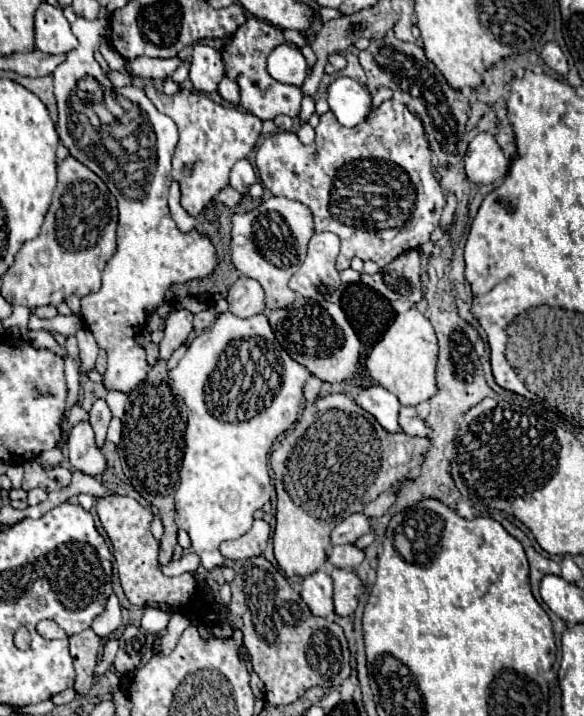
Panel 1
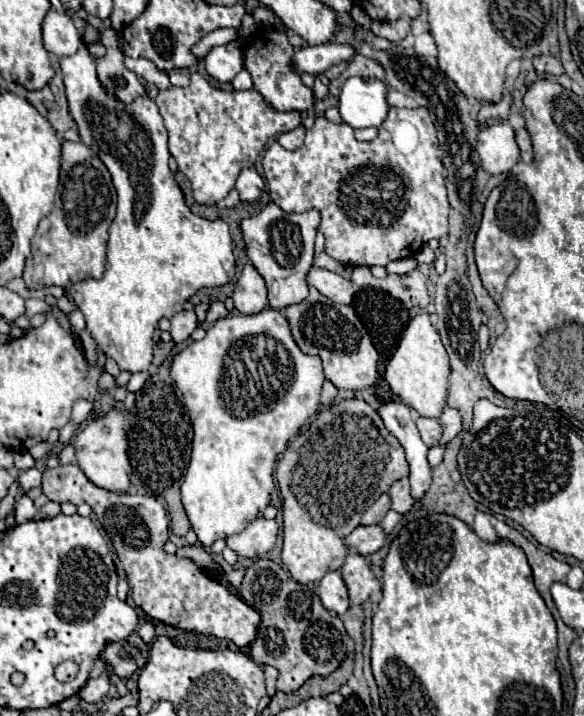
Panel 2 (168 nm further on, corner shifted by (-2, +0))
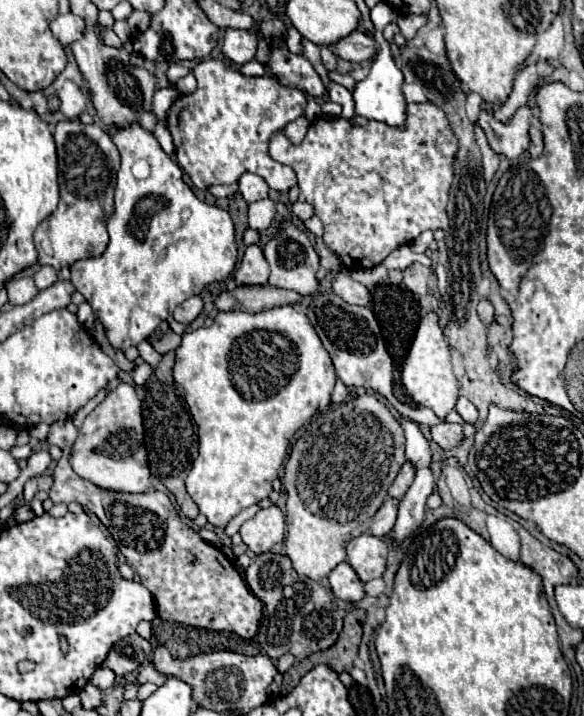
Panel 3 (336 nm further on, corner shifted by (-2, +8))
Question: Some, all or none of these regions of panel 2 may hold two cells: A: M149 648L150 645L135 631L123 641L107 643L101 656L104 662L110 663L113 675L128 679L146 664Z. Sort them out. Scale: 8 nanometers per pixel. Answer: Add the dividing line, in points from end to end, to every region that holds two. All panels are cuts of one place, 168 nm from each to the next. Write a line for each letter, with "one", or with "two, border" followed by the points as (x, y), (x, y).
A: one

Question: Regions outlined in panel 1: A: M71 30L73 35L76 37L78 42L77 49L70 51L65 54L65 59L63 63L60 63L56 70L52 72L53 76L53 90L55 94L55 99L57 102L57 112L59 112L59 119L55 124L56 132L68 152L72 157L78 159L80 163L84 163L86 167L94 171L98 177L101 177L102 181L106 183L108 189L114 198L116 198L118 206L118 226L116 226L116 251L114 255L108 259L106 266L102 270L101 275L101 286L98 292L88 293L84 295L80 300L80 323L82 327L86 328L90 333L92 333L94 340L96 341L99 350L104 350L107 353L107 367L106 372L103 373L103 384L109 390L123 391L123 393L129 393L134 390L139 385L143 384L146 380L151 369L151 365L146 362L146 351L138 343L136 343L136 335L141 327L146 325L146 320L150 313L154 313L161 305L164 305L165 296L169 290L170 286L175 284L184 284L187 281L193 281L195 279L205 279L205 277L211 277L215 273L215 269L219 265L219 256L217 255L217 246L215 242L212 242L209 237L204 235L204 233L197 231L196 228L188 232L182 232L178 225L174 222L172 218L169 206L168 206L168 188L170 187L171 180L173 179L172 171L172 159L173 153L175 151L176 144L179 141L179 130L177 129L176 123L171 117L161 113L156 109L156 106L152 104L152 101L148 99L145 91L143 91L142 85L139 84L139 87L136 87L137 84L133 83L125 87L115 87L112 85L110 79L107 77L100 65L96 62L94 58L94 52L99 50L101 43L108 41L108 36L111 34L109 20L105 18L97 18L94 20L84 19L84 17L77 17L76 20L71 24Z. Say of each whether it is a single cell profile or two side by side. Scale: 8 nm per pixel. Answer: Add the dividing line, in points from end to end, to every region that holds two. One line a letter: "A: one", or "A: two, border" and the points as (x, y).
A: one

